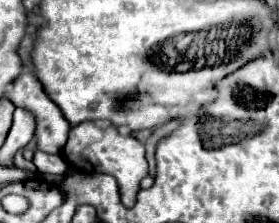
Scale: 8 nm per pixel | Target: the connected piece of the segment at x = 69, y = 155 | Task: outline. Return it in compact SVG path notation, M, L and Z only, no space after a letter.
M91 121L79 123L71 127L69 139L61 151L63 159L81 173L107 173L113 175L119 183L121 201L125 207L133 207L139 191L139 181L147 175L147 159L145 159L145 147L139 143L131 133L123 133L121 129L109 125L107 129L97 127Z

